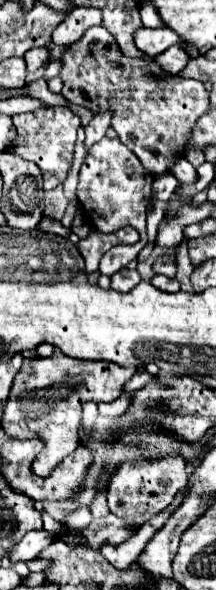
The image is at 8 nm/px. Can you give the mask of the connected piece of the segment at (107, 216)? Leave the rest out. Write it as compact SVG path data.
M102 138L96 142L80 168L80 184L78 184L78 202L84 210L84 216L92 222L96 230L102 232L116 232L124 226L132 226L138 230L140 240L132 246L122 248L110 248L100 262L100 272L112 276L120 268L126 268L132 260L136 260L138 252L148 244L146 236L146 208L152 198L150 188L150 172L140 164L140 160L118 140Z

